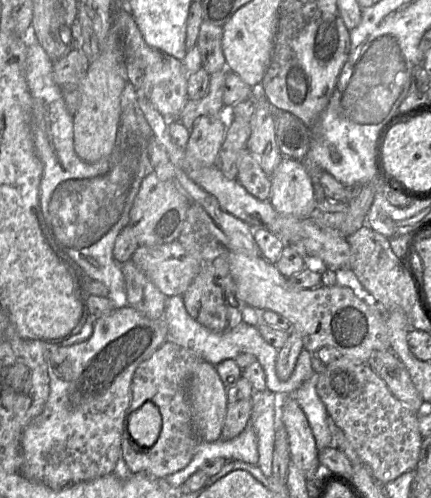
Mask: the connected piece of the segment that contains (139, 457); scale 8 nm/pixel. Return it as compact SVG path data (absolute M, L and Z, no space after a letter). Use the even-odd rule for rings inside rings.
M167 339L150 358L143 361L136 369L132 378L132 397L127 409L121 443L121 458L131 474L145 474L157 479L164 479L185 468L192 460L201 440L193 426L187 388L191 374L199 361L204 360ZM147 401L151 401L158 407L162 416L162 429L156 443L145 448L139 446L130 436L127 419L132 412Z

